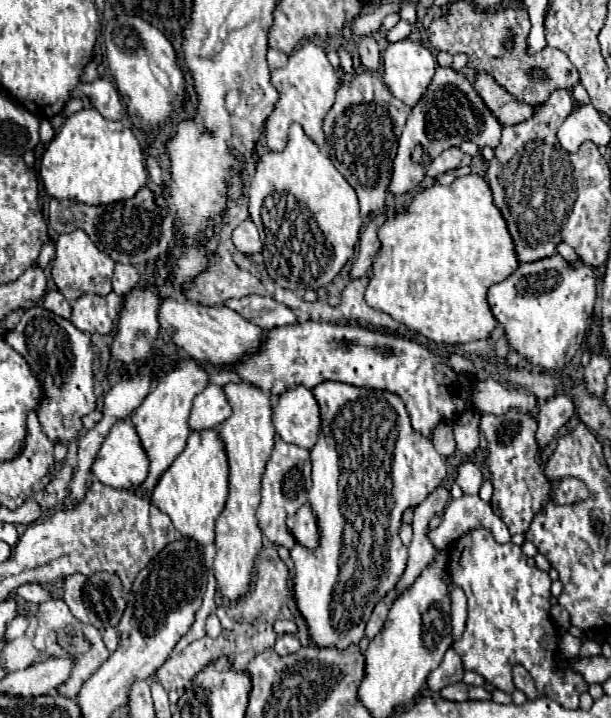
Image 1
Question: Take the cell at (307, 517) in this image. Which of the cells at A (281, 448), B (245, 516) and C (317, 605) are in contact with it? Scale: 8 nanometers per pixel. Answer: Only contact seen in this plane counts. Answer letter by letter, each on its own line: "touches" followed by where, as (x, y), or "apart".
A: touches (286, 525)
B: apart
C: touches (318, 526)

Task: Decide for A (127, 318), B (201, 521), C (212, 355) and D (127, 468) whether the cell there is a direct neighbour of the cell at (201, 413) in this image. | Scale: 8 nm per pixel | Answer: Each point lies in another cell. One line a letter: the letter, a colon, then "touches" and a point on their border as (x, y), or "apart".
A: apart
B: touches (203, 429)
C: apart
D: apart

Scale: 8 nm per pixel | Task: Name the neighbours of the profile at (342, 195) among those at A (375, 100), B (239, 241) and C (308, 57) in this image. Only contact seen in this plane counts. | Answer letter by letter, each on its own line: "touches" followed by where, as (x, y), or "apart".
A: touches (346, 180)
B: touches (258, 232)
C: touches (303, 131)

